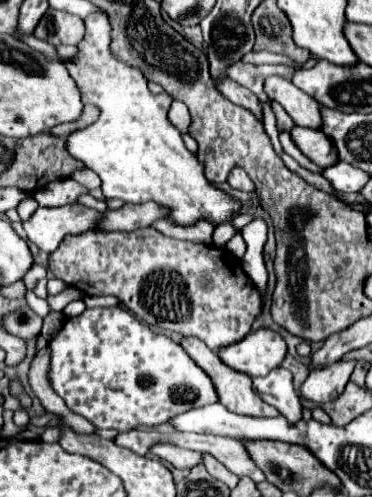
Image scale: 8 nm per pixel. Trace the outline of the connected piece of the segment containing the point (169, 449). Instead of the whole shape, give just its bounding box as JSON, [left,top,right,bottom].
[151,444,203,468]

